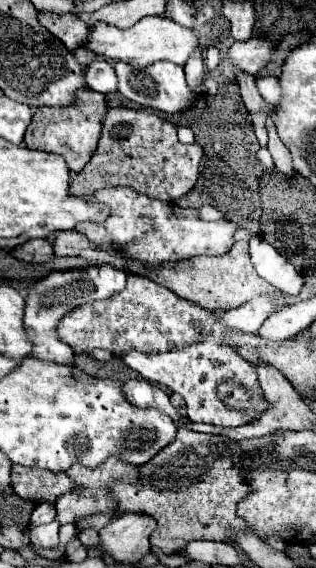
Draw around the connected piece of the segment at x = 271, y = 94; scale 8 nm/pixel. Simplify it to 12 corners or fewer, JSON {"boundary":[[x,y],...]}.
{"boundary":[[277,77],[257,79],[257,89],[271,105],[281,103]]}

